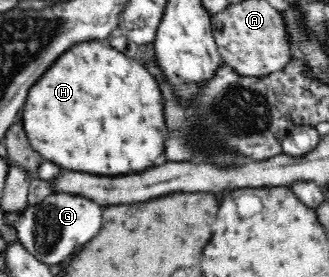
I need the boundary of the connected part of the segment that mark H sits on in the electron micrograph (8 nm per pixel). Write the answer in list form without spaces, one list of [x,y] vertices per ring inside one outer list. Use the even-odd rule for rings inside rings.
[[[84,40],[81,43],[73,43],[66,52],[60,56],[38,80],[38,84],[30,86],[28,91],[28,100],[24,104],[21,124],[23,125],[26,137],[33,150],[40,152],[45,160],[57,164],[62,170],[76,170],[76,172],[90,172],[90,174],[102,174],[102,176],[122,176],[122,174],[132,174],[132,172],[142,172],[154,166],[154,160],[162,156],[164,150],[164,140],[166,140],[166,126],[164,119],[164,108],[162,106],[162,97],[158,91],[156,79],[150,75],[148,69],[142,65],[137,58],[126,56],[124,53],[116,50],[110,44],[102,40]]]

